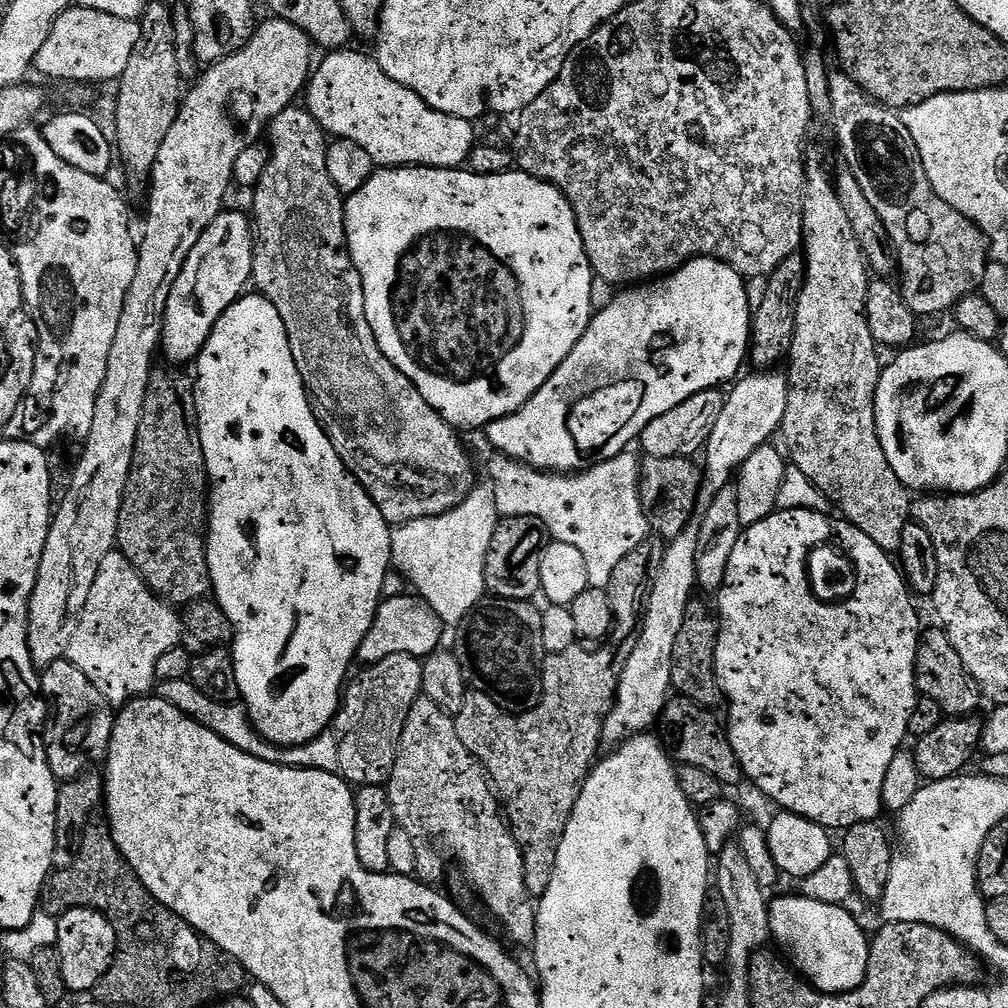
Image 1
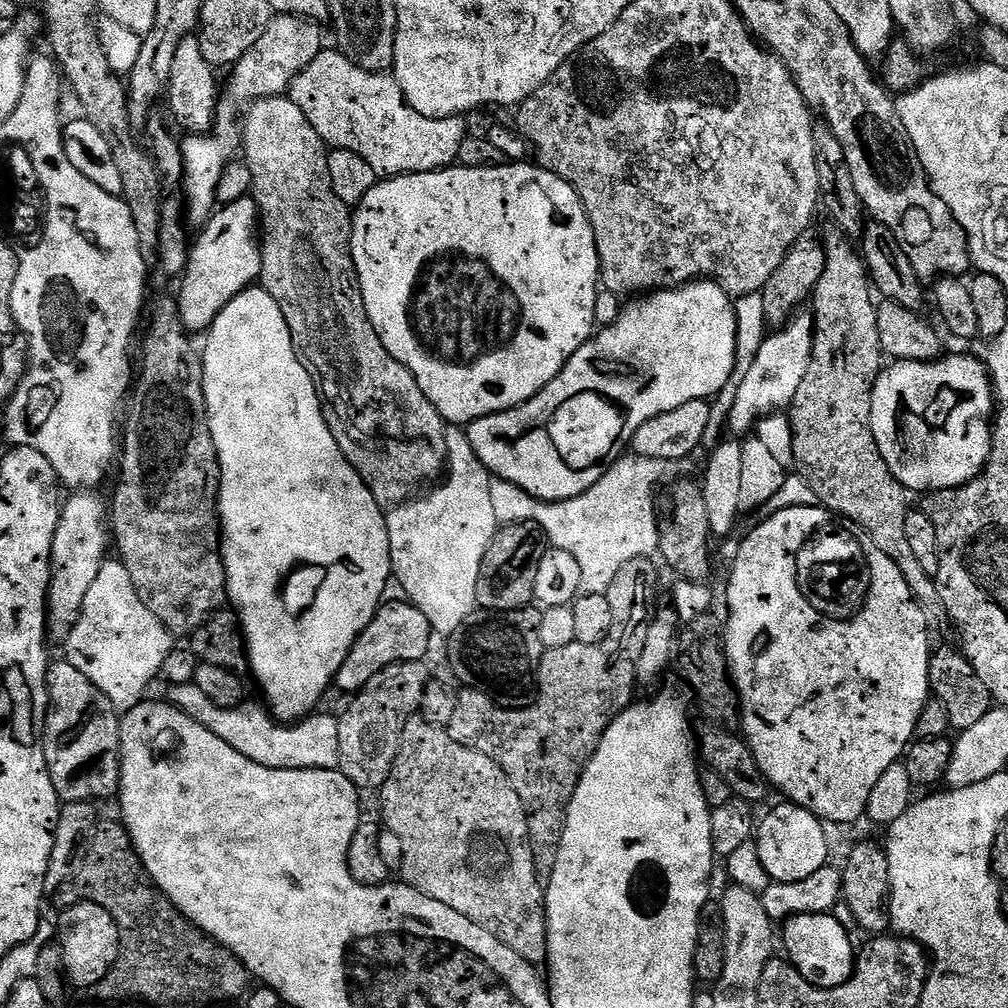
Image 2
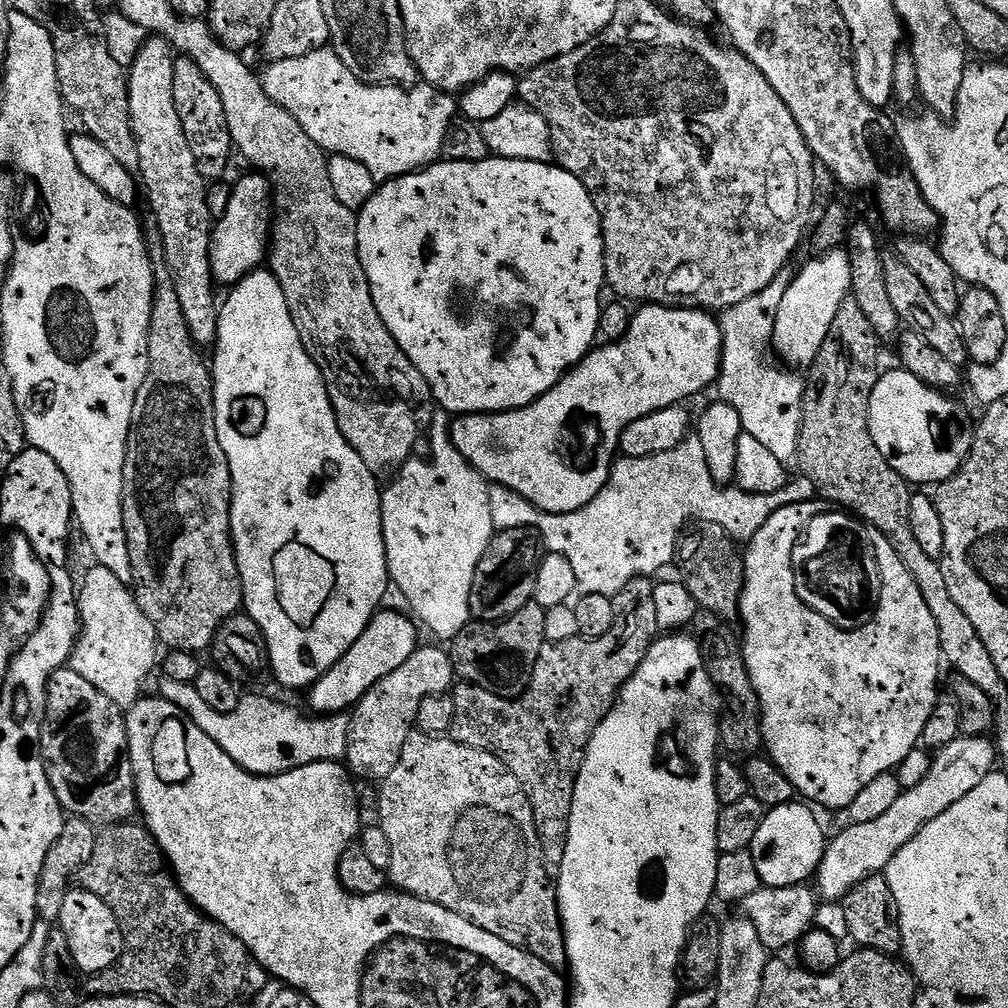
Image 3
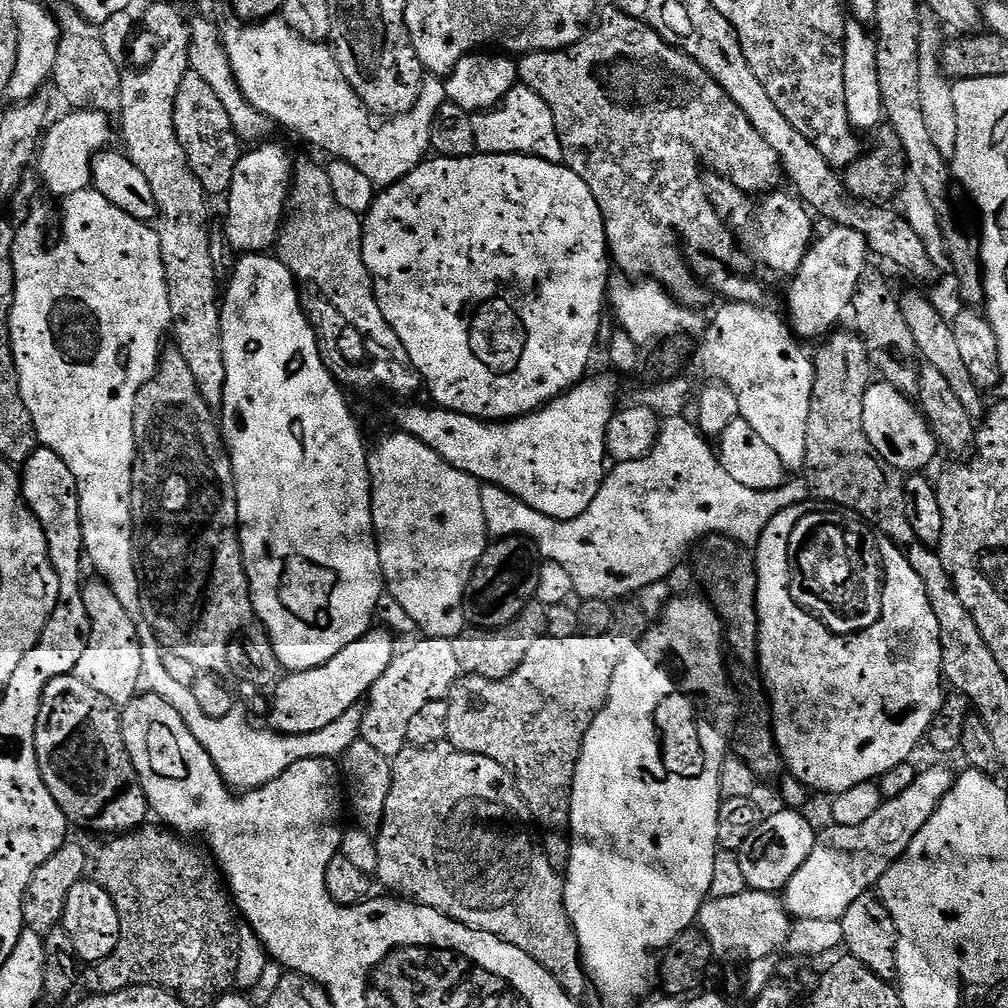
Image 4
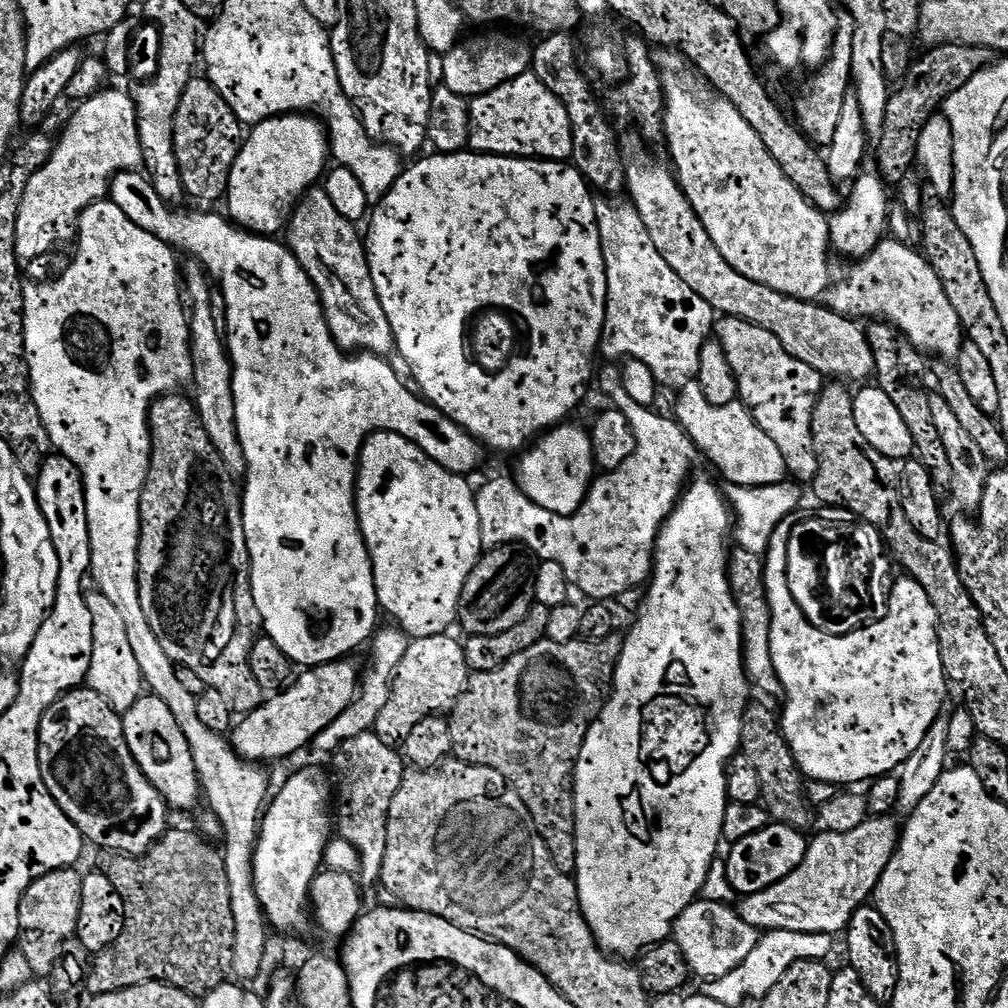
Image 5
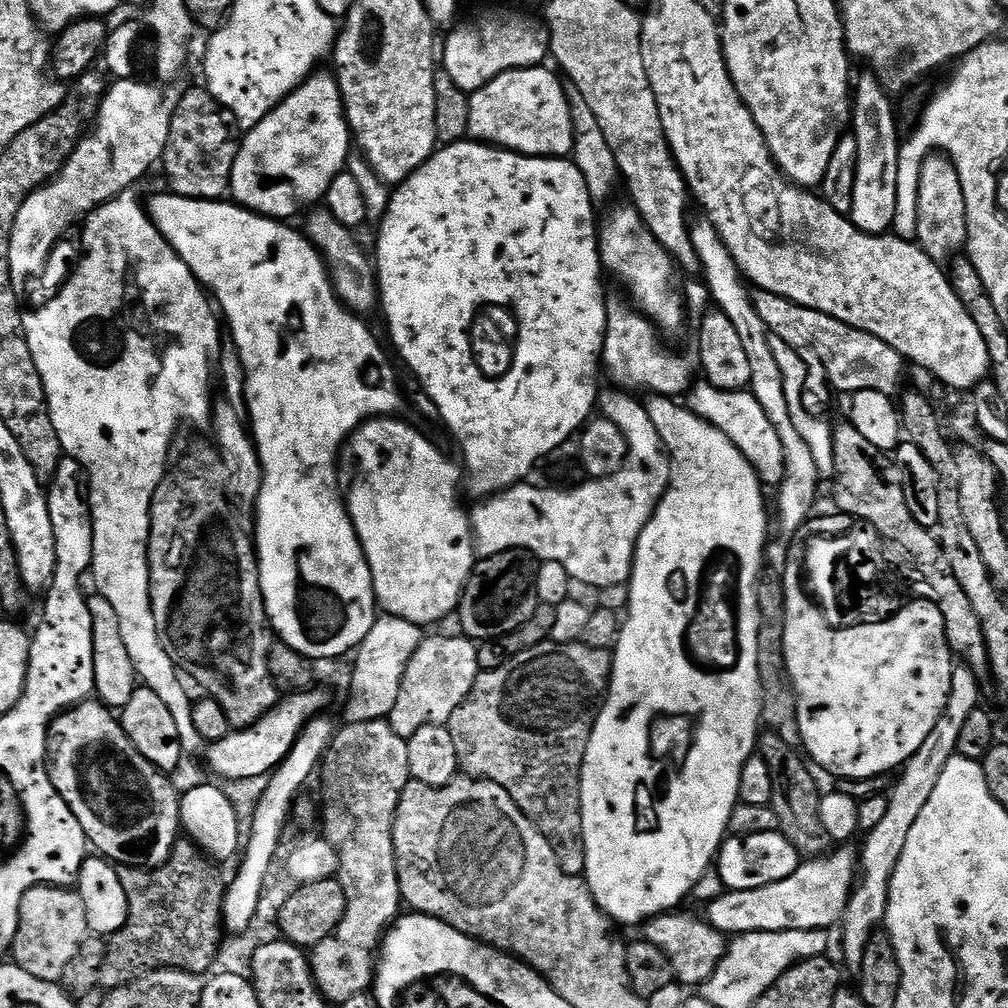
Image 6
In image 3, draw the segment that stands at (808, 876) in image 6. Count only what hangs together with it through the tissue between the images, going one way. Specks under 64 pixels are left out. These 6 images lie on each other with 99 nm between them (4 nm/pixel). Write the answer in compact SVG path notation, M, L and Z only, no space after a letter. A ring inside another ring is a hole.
M963 734L957 737L940 753L935 753L926 778L922 778L918 786L901 791L898 802L894 802L894 806L890 806L882 818L861 824L849 823L845 832L827 841L824 857L814 877L815 887L825 901L843 901L853 887L868 877L883 873L894 854L898 854L906 842L915 838L920 829L954 806L954 802L962 802L962 798L966 798L966 794L970 794L970 790L974 790L974 786L981 784L993 771L998 753L997 745L991 739Z

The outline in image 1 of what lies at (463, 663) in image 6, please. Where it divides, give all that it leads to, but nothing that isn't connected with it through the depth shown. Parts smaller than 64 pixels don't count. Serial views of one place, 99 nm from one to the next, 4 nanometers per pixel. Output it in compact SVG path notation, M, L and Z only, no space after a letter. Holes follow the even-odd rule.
M390 654L377 664L367 665L361 676L353 675L342 693L340 708L334 721L334 735L338 742L339 775L353 786L384 786L394 770L402 730L416 700L422 696L422 663L417 657Z

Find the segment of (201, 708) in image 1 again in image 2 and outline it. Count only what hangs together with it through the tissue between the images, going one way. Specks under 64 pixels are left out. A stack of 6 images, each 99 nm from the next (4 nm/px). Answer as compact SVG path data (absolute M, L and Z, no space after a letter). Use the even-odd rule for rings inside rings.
M248 704L245 708L237 706L208 706L202 715L202 723L212 731L215 736L222 738L231 748L238 750L250 760L258 762L267 768L278 770L302 770L303 768L330 768L333 770L340 767L340 743L338 742L338 730L340 729L339 719L333 716L320 716L313 714L305 716L303 720L295 722L277 722L263 707L255 708Z

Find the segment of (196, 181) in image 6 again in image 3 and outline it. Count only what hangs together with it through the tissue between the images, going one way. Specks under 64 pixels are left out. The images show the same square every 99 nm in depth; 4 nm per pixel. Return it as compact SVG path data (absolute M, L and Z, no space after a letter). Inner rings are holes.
M180 56L175 61L175 65L174 106L178 110L178 118L184 127L186 142L190 142L190 150L194 154L198 170L204 175L205 181L219 181L216 179L228 168L228 155L234 152L222 98L218 98L218 90L214 90L206 74L189 56Z

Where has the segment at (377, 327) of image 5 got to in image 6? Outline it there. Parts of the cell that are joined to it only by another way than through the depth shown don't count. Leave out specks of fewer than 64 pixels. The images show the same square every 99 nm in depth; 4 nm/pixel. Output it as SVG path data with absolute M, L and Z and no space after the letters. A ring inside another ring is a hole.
M324 206L309 211L307 216L307 238L318 249L320 255L324 257L324 264L328 267L328 277L332 280L332 289L336 291L336 296L341 304L349 312L357 314L377 311L378 281L374 271L374 264L369 253L367 256L360 249L359 242L352 237L355 236L353 229L342 226L342 222L338 222L338 218L334 218L334 214L330 214L327 207Z

